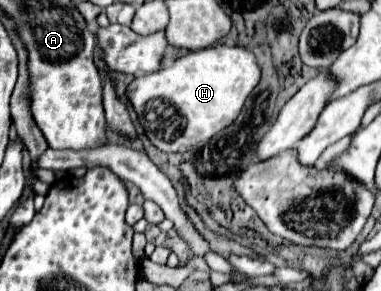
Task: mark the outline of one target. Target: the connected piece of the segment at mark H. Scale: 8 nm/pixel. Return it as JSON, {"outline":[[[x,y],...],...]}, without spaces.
{"outline":[[[218,44],[188,52],[174,66],[132,80],[128,98],[148,140],[162,152],[178,152],[180,146],[194,146],[228,128],[238,118],[258,82],[260,66],[250,50]]]}

